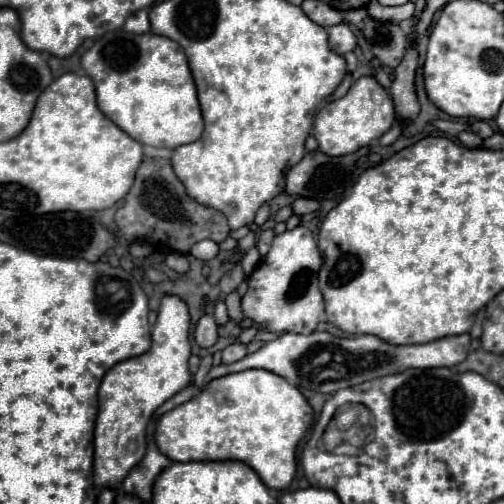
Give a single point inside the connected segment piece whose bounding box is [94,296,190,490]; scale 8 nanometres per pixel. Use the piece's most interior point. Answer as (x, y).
(130, 391)

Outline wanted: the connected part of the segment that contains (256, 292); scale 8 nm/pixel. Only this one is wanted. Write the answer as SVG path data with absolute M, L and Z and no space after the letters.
M300 224L294 230L276 234L270 252L248 278L248 292L242 298L244 316L272 332L312 334L324 310L322 292L318 290L320 264L322 254L306 226Z

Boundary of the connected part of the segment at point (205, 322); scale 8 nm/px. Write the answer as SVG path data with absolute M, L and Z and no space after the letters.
M204 314L196 328L194 328L194 340L200 348L210 348L218 340L218 330L216 330L216 320L210 314Z

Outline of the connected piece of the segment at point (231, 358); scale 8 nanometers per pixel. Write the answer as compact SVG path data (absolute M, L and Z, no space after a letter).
M236 342L236 344L230 344L222 350L222 364L232 364L232 362L238 362L246 356L246 346Z

